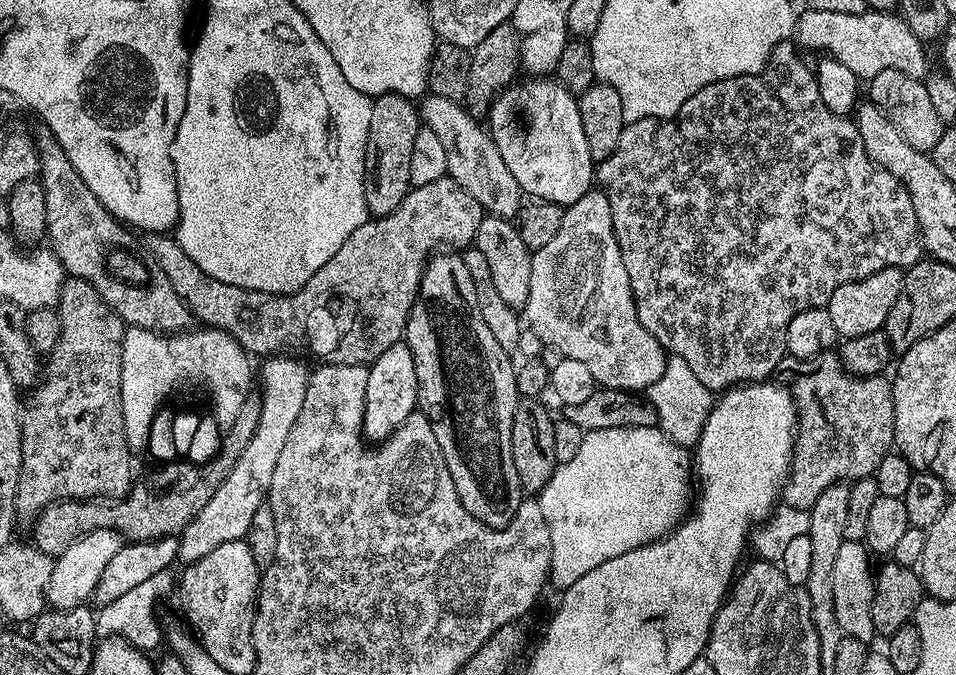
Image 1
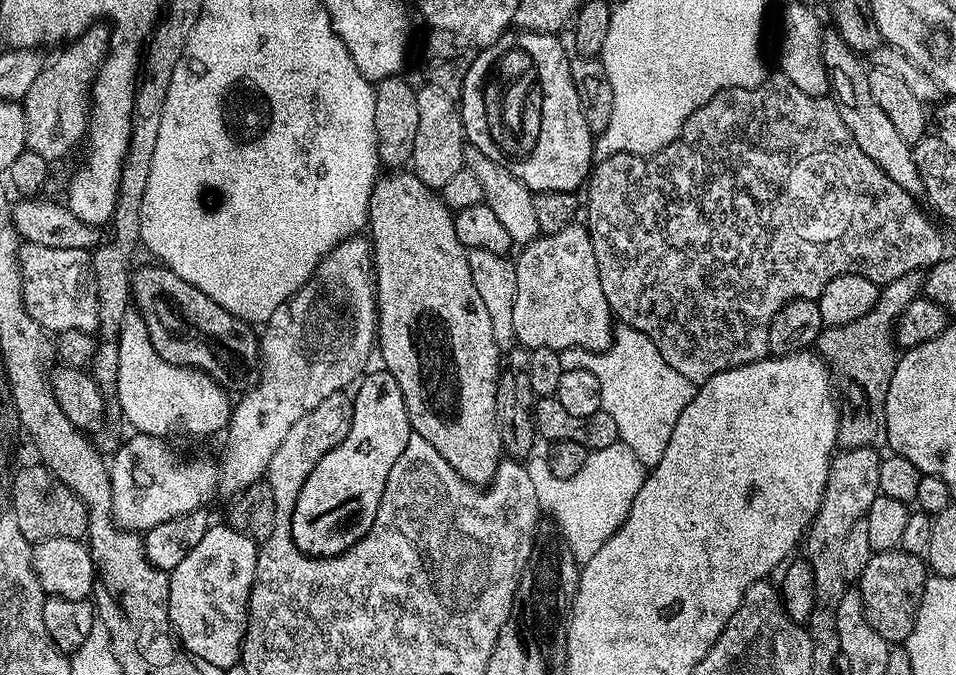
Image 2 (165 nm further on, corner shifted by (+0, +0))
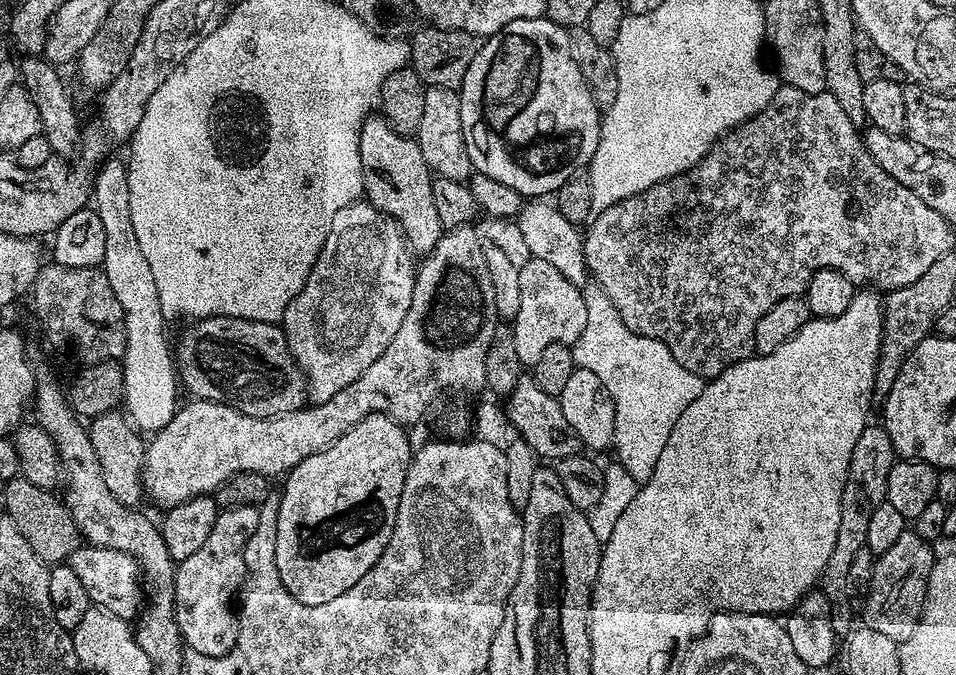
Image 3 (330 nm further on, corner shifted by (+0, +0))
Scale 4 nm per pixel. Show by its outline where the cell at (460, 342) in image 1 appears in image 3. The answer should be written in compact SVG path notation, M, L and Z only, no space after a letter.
M369 118L364 121L360 131L358 150L362 154L362 178L367 203L398 221L400 229L404 231L404 241L413 253L432 252L446 229L434 207L434 176L426 158L422 158L420 141L411 135L395 132L383 118Z

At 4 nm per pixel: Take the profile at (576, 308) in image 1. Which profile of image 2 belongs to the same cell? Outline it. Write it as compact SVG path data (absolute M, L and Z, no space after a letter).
M574 222L570 226L566 226L562 230L558 230L557 232L551 233L551 235L548 234L541 234L536 237L535 240L532 241L531 244L525 244L523 247L519 249L520 251L520 257L515 257L514 263L516 265L516 273L518 274L518 294L514 298L514 334L516 335L517 341L521 345L525 344L526 348L528 350L534 349L534 348L554 348L554 349L562 349L562 348L584 348L587 352L602 352L604 349L609 348L612 344L612 338L614 335L614 317L612 314L612 307L606 302L606 294L602 294L602 282L598 278L598 262L594 258L594 242L590 238L590 234L588 233L587 227L583 223L580 222Z

